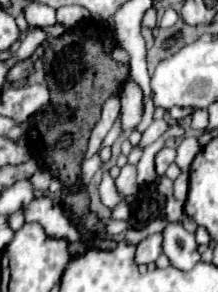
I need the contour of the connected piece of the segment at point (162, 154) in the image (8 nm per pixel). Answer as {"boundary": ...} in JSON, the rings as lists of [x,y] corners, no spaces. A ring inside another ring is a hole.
{"boundary":[[[162,148],[156,156],[156,174],[162,176],[166,172],[166,168],[174,162],[174,156],[176,156],[176,150],[174,148]]]}

